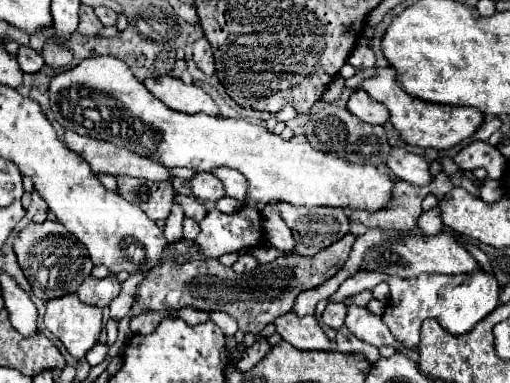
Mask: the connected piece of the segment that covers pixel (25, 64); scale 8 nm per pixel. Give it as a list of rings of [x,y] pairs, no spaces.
[[[24,45],[18,49],[16,59],[18,59],[18,65],[20,65],[20,69],[24,73],[38,73],[42,69],[42,65],[44,65],[44,59],[34,49],[24,47]]]

